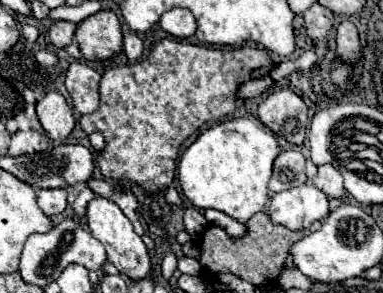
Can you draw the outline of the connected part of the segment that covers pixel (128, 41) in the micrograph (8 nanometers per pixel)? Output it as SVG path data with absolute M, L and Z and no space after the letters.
M129 32L125 38L123 38L123 50L125 50L125 54L127 54L127 58L131 60L131 62L135 62L139 56L141 56L141 52L143 52L143 42L139 40L139 36L135 34L135 32Z

